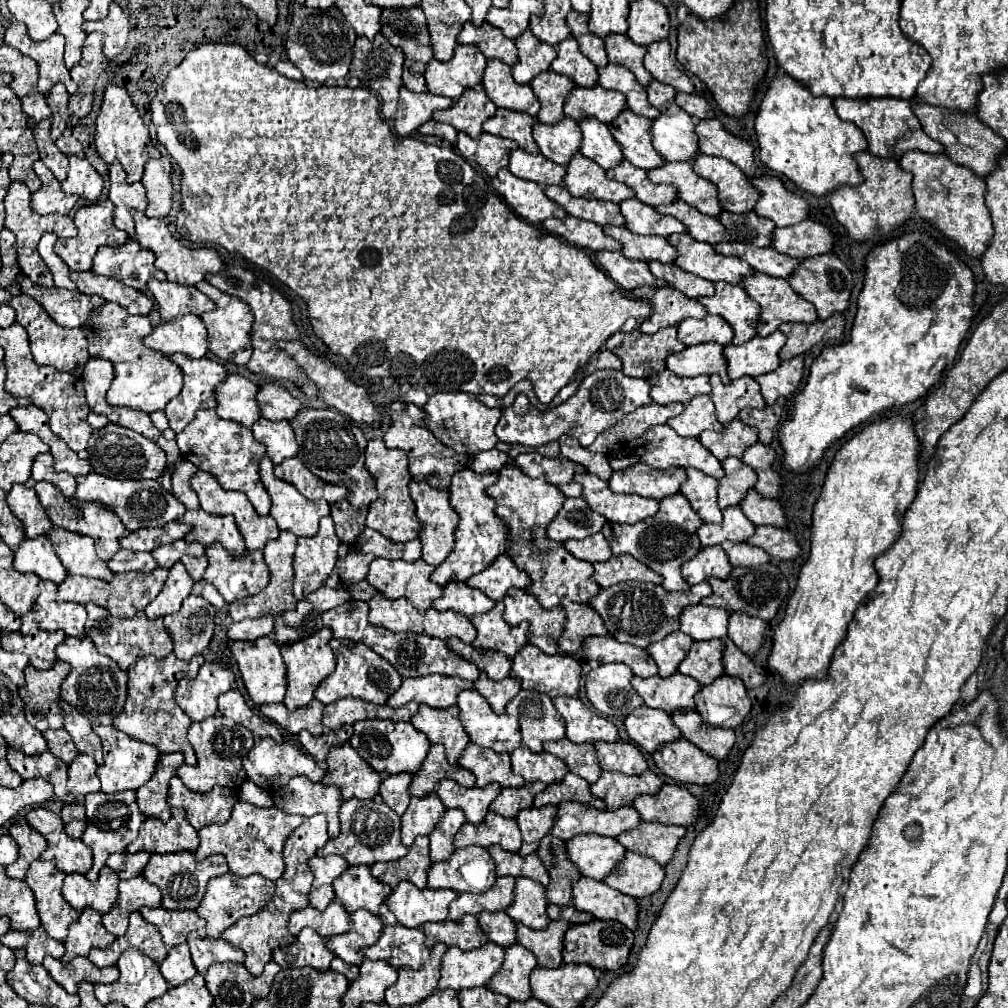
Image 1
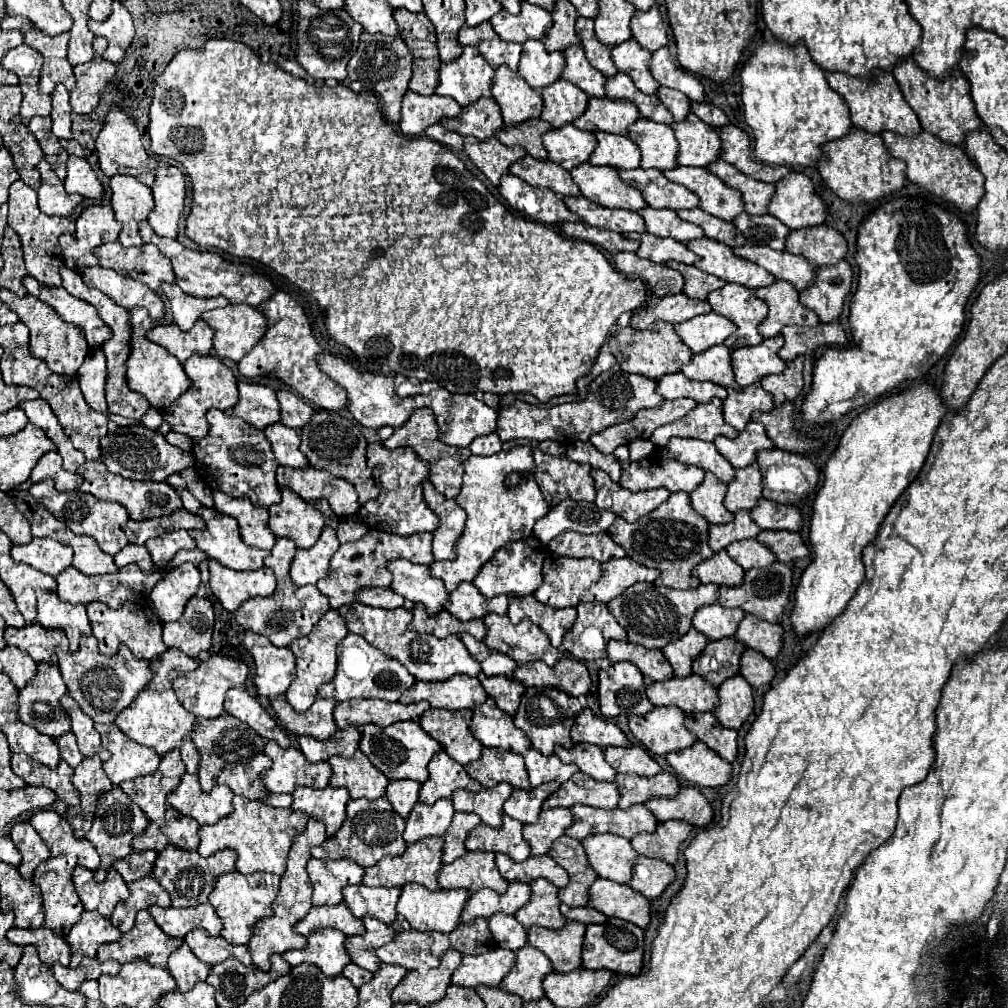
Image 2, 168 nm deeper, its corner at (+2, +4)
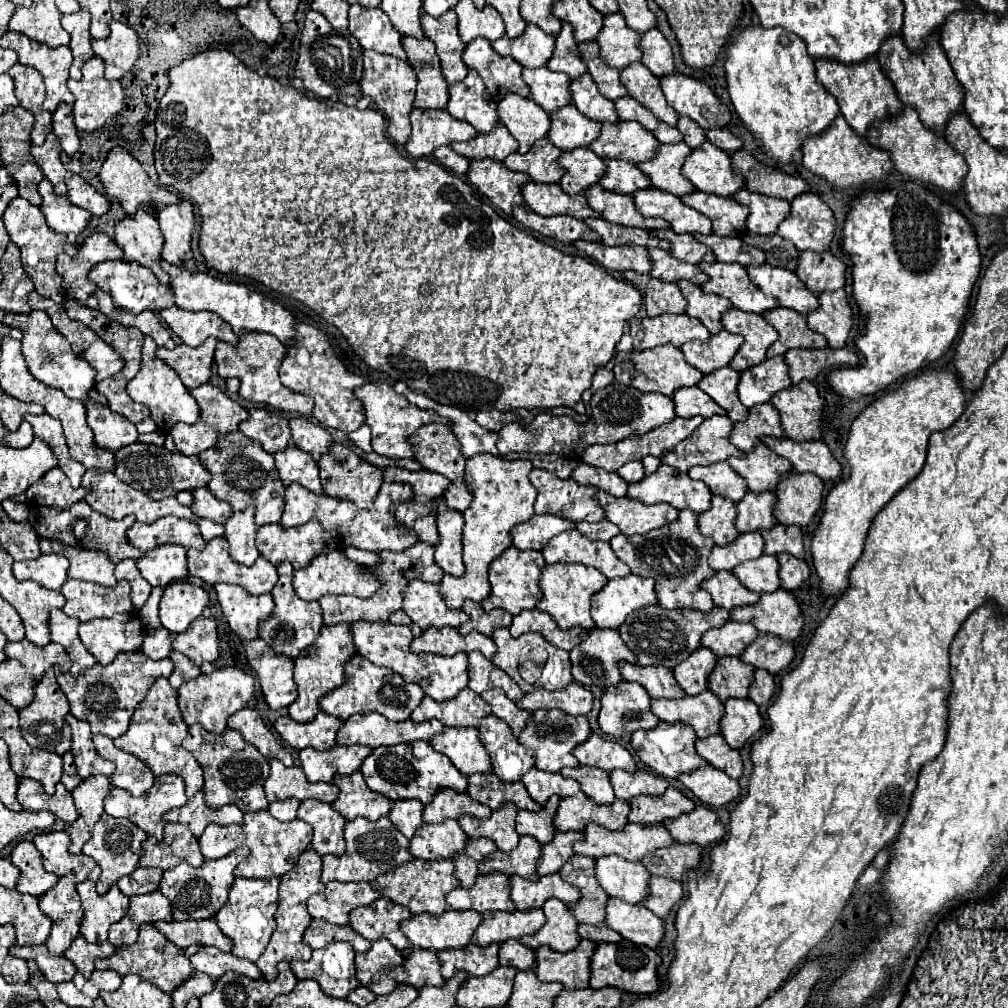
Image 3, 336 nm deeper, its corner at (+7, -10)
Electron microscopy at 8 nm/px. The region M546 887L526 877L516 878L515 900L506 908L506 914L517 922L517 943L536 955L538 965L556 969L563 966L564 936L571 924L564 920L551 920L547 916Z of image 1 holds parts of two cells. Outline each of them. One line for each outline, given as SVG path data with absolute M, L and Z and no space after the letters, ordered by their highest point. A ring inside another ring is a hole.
M526 877L516 878L515 900L506 908L506 914L517 923L535 930L545 930L550 918L547 916L546 887Z
M551 920L545 930L535 930L517 923L517 943L536 955L538 965L556 969L563 966L564 936L571 924Z

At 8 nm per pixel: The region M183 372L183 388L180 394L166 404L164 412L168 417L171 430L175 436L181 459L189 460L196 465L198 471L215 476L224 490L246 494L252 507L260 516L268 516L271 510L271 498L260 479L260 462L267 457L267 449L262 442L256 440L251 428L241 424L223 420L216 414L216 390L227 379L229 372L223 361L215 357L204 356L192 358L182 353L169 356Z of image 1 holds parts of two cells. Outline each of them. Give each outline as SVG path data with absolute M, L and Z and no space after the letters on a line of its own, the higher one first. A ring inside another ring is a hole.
M177 353L169 356L169 359L173 360L183 372L183 388L180 394L172 398L163 410L166 413L166 417L168 417L169 428L178 435L194 420L195 414L199 409L217 408L217 396L215 393L217 388L227 379L229 372L227 372L227 367L224 366L223 361L215 359L210 354L203 358L195 359L185 354Z
M199 409L194 420L175 439L181 459L192 462L198 471L215 476L224 490L246 494L260 516L269 515L271 498L266 488L263 488L259 473L260 462L267 457L267 449L262 442L256 440L251 428L223 420L215 409Z

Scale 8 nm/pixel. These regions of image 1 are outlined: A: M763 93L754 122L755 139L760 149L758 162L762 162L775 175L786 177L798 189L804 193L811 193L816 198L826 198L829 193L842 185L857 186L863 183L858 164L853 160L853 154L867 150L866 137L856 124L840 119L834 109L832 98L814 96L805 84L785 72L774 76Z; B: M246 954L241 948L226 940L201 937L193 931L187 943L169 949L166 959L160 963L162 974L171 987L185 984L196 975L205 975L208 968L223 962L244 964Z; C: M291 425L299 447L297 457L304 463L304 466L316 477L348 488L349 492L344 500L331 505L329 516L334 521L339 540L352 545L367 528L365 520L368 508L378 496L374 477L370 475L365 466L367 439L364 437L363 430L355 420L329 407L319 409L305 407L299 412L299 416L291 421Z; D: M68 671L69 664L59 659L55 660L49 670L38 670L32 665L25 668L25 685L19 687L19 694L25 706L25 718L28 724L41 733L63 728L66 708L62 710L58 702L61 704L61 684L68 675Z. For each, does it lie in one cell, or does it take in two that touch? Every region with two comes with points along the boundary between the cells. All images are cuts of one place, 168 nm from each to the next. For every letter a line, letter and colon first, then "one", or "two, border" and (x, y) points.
A: one
B: two, border (187, 942), (192, 963), (199, 972)
C: one
D: one

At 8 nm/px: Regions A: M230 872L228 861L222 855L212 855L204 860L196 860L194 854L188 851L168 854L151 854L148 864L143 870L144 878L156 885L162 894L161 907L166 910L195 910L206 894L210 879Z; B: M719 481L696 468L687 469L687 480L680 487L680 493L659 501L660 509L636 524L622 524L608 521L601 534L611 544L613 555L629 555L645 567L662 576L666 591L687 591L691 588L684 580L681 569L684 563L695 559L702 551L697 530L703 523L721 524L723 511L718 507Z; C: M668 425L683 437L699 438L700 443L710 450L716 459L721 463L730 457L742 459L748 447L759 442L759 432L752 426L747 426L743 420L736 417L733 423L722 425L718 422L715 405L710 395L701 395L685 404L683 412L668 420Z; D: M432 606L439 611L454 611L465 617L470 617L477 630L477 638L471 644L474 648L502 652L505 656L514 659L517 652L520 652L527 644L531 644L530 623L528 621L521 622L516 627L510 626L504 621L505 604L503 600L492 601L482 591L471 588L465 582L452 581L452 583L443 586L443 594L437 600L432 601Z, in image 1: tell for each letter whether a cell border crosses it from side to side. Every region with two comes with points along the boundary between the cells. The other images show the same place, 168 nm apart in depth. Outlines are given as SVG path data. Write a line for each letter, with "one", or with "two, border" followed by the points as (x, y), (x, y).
A: one
B: two, border (680, 493), (687, 500), (702, 523)
C: two, border (724, 425), (720, 431), (705, 430), (699, 437)
D: two, border (495, 601), (494, 605), (487, 611), (470, 617)

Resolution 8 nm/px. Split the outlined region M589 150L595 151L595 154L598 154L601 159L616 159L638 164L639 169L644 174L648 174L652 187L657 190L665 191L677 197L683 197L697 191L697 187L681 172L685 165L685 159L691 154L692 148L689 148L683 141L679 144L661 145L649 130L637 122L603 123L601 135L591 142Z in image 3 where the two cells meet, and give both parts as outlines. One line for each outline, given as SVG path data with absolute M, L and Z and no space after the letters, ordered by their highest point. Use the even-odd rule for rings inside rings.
M620 121L617 124L603 123L601 135L591 142L589 150L595 151L601 159L616 159L640 164L640 162L655 158L660 146L657 138L643 125L634 121Z
M685 142L663 144L658 147L655 158L640 162L639 169L648 174L652 187L673 196L683 197L697 191L697 187L681 172L685 159L691 154Z

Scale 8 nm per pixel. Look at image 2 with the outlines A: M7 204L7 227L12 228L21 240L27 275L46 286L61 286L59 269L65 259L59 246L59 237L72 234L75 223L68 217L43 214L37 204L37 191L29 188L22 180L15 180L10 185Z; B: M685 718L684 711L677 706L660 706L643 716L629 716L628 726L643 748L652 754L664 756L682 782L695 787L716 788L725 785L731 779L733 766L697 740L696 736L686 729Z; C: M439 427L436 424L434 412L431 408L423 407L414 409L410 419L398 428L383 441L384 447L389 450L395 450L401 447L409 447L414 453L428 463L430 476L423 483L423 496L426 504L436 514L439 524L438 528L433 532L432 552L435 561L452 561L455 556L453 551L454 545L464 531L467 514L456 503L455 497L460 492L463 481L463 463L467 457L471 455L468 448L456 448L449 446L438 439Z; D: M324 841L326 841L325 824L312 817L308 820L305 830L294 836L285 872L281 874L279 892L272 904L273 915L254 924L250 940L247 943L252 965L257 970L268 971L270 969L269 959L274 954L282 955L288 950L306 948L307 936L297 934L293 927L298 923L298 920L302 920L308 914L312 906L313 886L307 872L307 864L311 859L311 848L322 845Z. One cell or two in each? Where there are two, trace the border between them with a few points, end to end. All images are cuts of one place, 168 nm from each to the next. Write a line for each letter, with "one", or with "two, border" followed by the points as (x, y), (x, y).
A: one
B: two, border (697, 740), (687, 747), (670, 751), (663, 755)
C: two, border (428, 479), (438, 491), (454, 499)
D: one

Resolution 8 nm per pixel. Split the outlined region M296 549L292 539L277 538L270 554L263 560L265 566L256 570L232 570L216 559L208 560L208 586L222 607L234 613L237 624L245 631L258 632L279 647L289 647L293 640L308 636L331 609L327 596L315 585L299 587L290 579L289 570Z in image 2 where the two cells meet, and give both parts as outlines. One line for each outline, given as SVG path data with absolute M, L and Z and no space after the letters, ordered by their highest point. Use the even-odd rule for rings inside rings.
M277 538L270 554L263 560L263 564L275 574L276 590L271 596L255 596L246 600L233 612L237 624L245 628L245 631L258 632L279 647L289 647L293 640L308 636L320 618L331 609L327 596L321 594L315 585L299 587L290 579L289 570L296 549L292 539Z
M209 559L208 568L210 571L209 589L216 596L216 599L222 603L222 607L232 613L246 600L255 596L271 596L276 590L275 574L266 565L256 570L232 570L232 568L219 564L216 559Z

